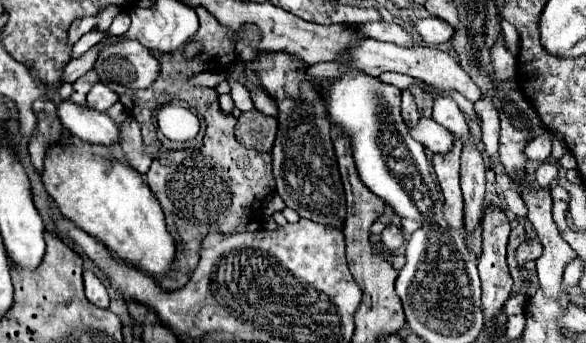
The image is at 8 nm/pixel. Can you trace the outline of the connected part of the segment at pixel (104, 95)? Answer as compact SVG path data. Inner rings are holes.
M98 82L96 86L92 86L88 94L88 106L100 112L106 112L116 102L118 102L118 94L112 92L104 82Z

